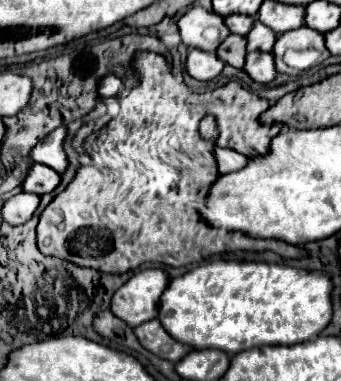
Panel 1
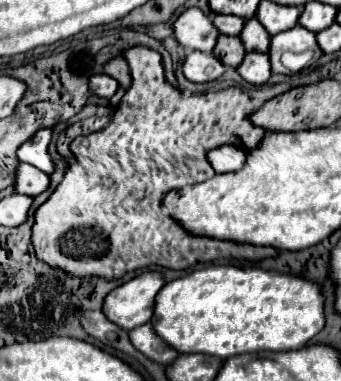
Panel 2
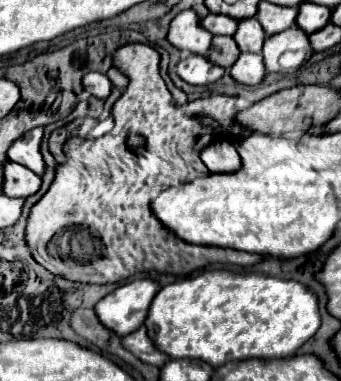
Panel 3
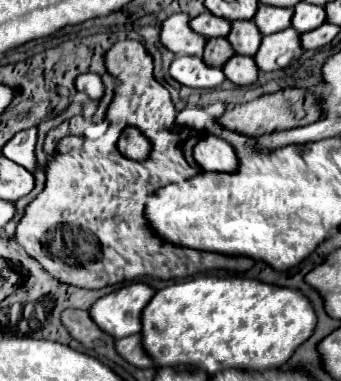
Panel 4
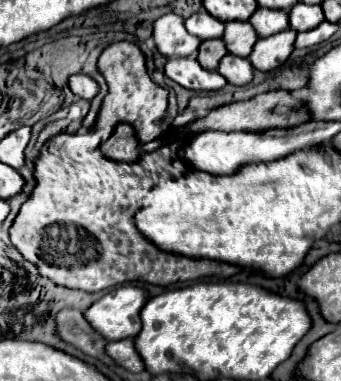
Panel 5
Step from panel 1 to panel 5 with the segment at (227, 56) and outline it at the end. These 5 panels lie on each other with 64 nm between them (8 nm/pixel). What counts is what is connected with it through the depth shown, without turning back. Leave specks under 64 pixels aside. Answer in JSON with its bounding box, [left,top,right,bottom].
[198,38,228,70]

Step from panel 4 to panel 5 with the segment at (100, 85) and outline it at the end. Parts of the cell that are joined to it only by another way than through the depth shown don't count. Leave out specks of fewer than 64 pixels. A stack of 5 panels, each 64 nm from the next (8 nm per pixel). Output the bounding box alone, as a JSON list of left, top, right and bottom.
[68,74,100,100]

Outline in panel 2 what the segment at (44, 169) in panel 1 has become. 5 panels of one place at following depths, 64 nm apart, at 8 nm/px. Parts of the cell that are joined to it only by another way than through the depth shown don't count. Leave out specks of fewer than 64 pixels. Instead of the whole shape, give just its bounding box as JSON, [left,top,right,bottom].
[16,164,50,196]

